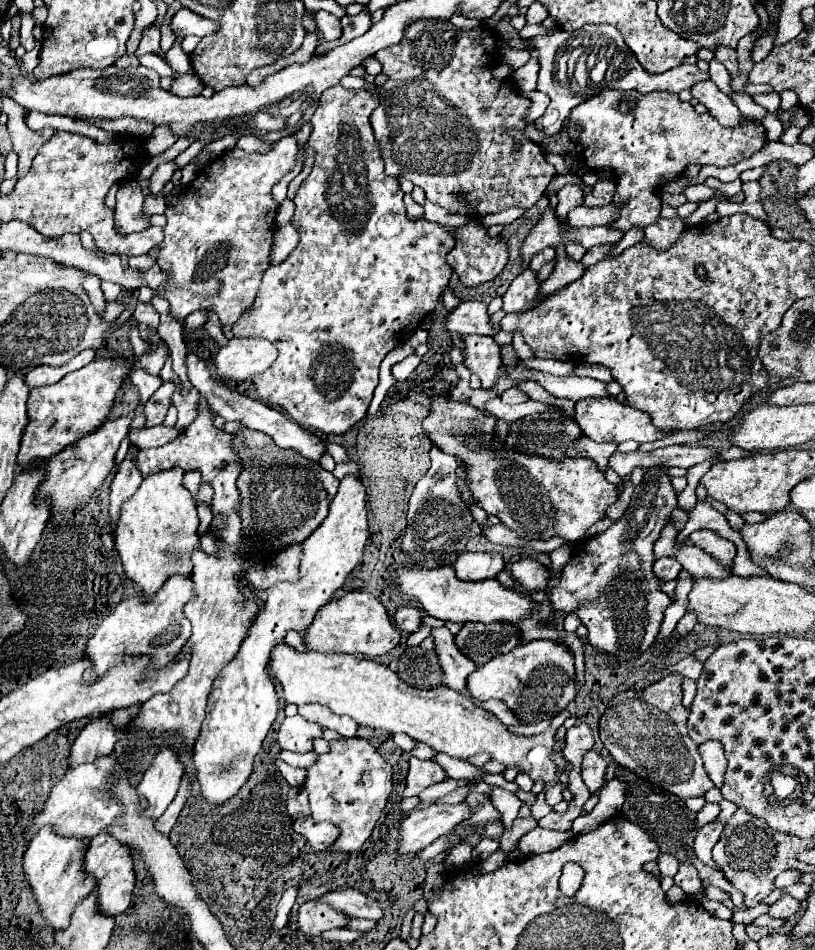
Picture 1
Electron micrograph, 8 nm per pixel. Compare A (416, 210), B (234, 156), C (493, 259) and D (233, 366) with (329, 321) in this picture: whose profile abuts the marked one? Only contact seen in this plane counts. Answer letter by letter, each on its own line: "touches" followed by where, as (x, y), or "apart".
A: touches (406, 212)
B: touches (259, 285)
C: touches (448, 252)
D: touches (268, 341)

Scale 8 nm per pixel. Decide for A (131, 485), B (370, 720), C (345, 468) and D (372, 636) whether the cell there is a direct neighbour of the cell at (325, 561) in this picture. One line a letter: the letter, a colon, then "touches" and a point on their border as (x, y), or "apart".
A: apart
B: touches (269, 673)
C: touches (349, 473)
D: touches (314, 615)

